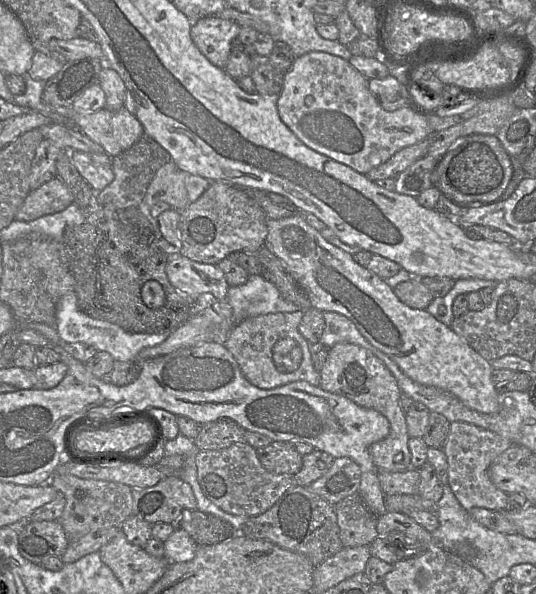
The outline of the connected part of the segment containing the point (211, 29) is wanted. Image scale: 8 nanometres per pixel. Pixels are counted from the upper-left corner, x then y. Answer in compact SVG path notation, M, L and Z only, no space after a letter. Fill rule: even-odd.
M215 16L203 17L191 26L191 38L199 51L215 66L226 66L231 53L232 40L240 27L227 19Z

